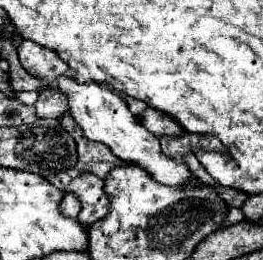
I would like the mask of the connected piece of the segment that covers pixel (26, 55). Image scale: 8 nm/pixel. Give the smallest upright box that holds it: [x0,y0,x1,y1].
[18,39,74,85]

